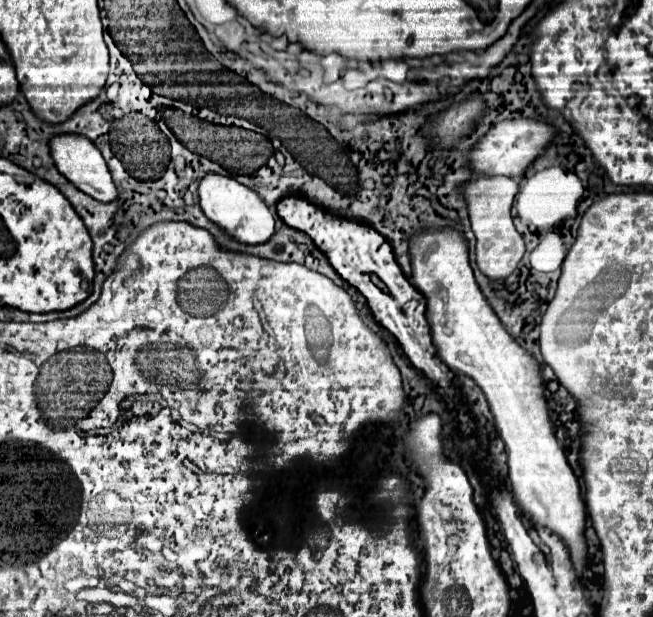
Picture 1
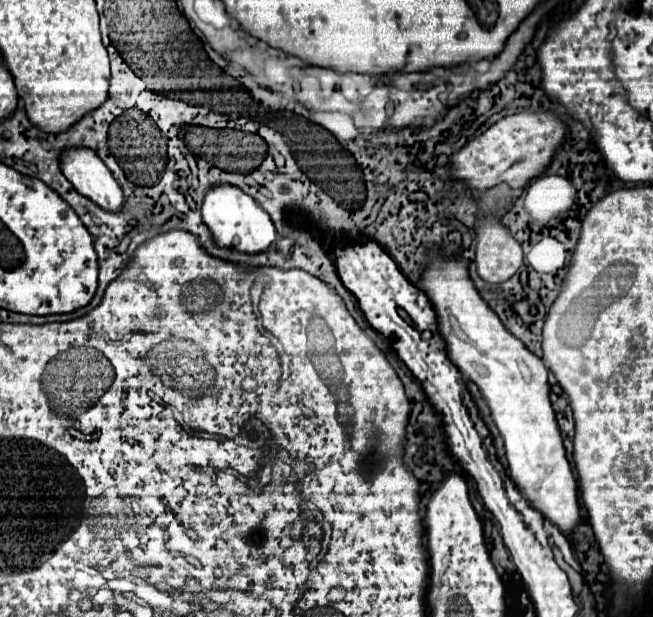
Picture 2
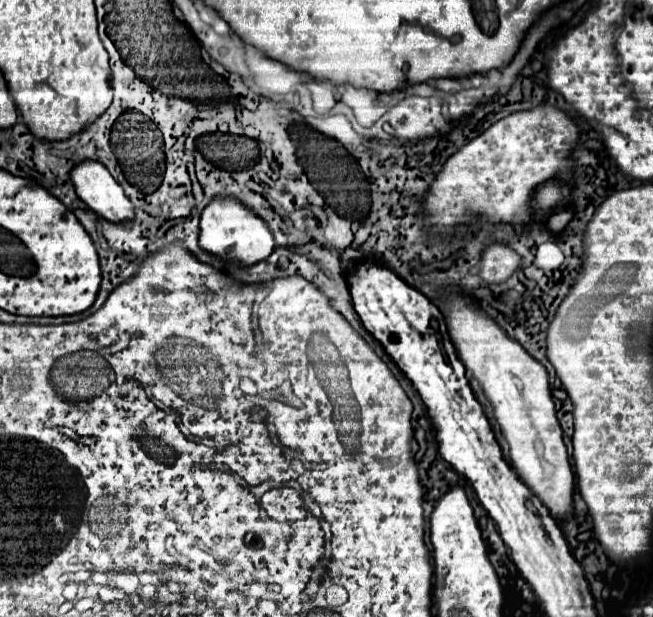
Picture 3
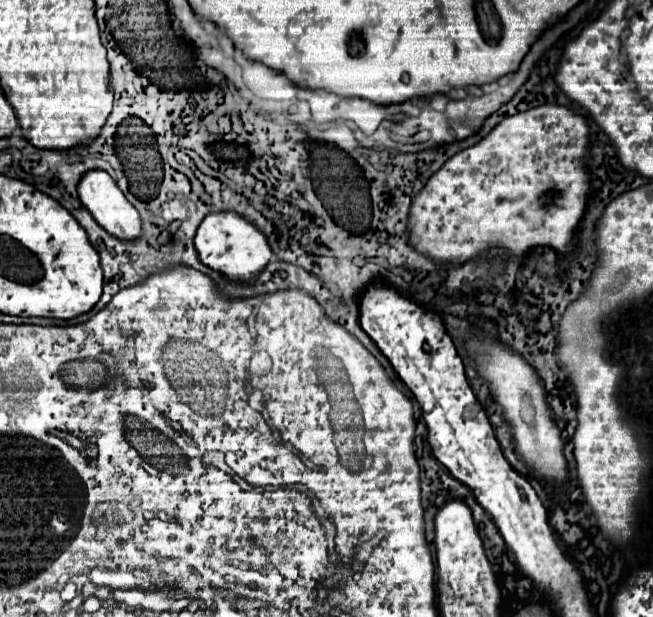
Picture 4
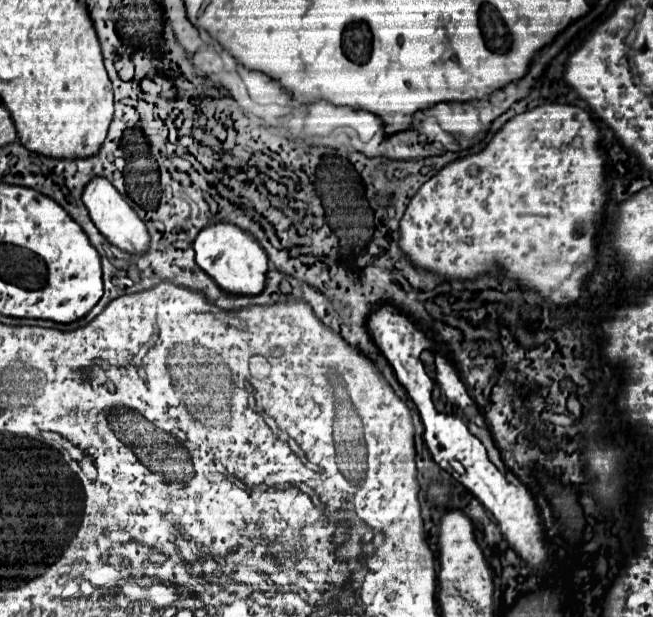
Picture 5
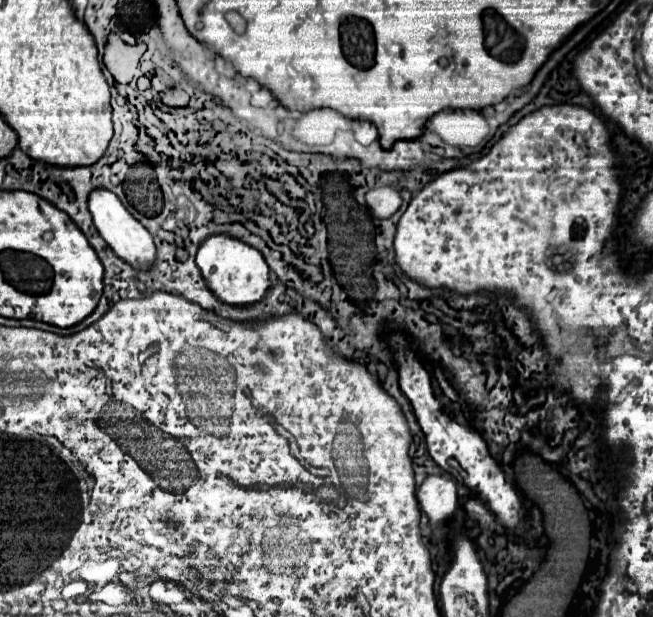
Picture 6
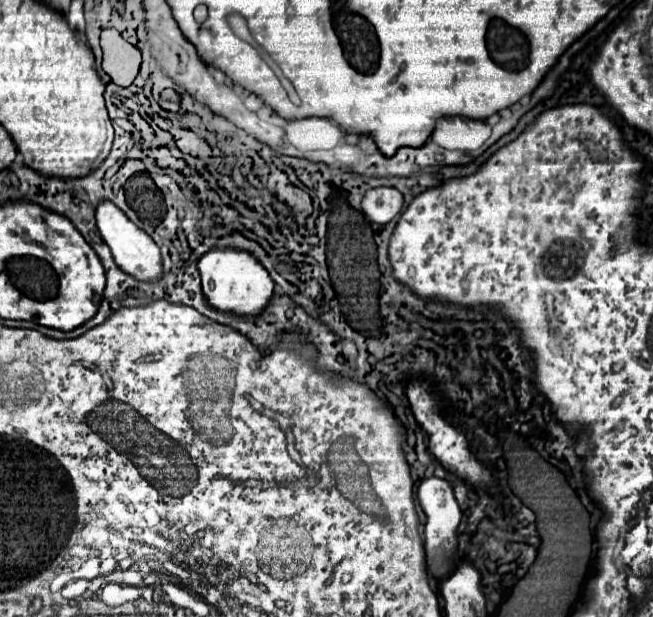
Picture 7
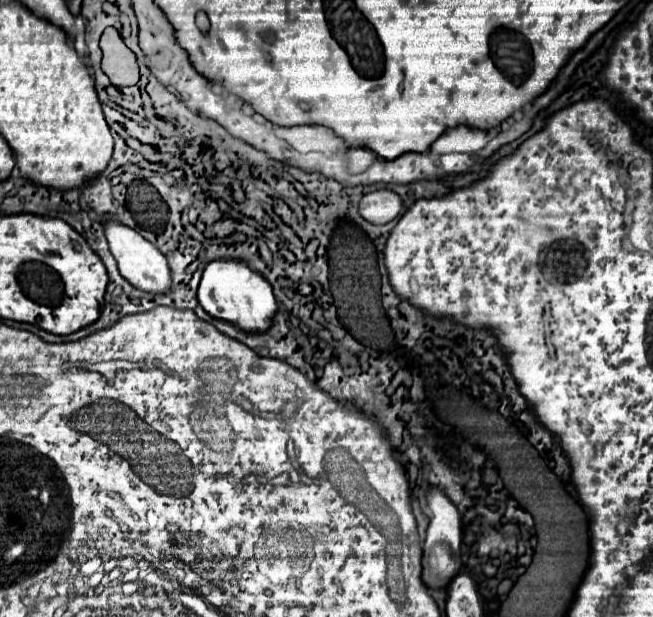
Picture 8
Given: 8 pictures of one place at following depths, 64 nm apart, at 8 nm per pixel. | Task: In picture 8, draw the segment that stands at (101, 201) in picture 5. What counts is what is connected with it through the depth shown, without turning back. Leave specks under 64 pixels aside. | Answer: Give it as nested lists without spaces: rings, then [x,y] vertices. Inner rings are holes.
[[[106,216],[102,222],[102,228],[104,228],[106,240],[110,244],[110,252],[118,262],[118,270],[126,280],[130,280],[130,284],[134,284],[136,288],[142,288],[146,292],[154,292],[154,294],[170,290],[170,270],[168,270],[166,258],[152,242],[148,242],[134,228],[124,226],[116,216]]]

